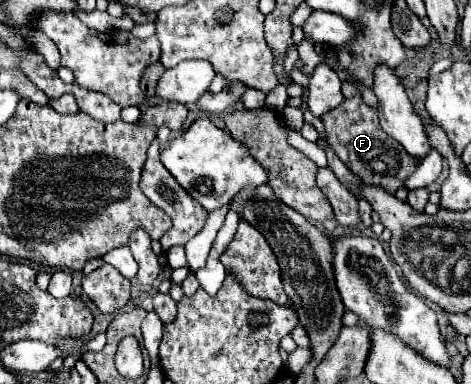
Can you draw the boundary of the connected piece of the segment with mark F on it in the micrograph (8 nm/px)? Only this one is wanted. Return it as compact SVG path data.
M362 97L346 99L334 111L322 115L322 123L326 127L328 143L336 151L336 155L346 163L346 167L362 179L366 185L382 187L388 193L396 193L396 189L404 187L406 177L416 171L416 161L402 149L402 145L390 135L386 135L378 123L378 111L368 107Z

